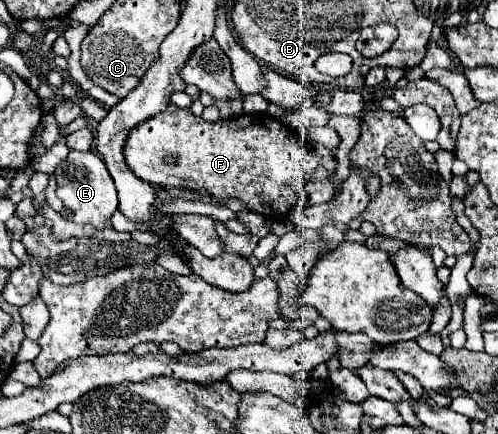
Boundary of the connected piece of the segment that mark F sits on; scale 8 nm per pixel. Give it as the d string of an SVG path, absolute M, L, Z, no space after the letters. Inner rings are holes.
M167 105L163 113L131 131L125 145L125 161L139 179L151 185L189 191L207 189L217 201L239 199L253 213L283 219L307 205L305 187L315 169L323 167L335 173L337 167L337 159L313 155L295 134L267 113L207 123L189 109Z

